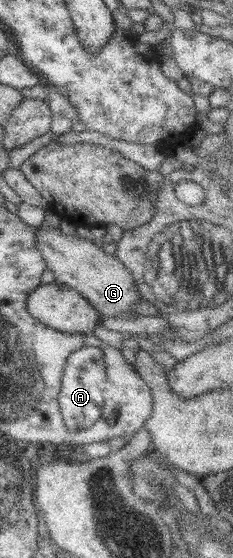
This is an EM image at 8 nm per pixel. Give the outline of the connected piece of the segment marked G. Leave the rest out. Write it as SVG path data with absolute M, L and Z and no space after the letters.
M35 228L33 237L35 248L41 253L45 269L53 273L54 281L77 291L89 301L101 317L118 314L136 314L131 308L141 301L134 278L112 254L105 253L101 246L88 238L64 235L59 228Z

